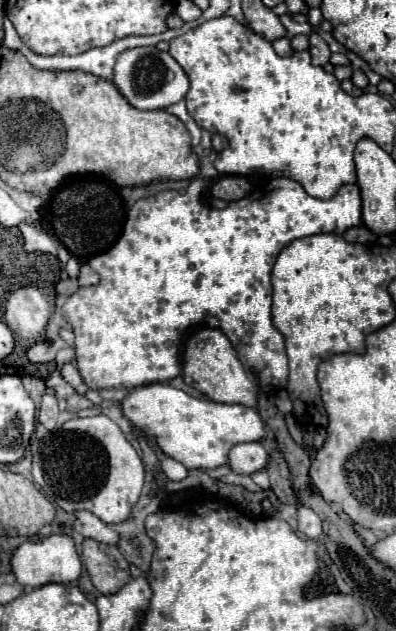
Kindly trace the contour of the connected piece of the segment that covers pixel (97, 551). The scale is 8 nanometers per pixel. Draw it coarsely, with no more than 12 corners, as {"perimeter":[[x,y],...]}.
{"perimeter":[[92,538],[82,558],[98,592],[122,588],[116,572],[128,564],[116,546]]}

